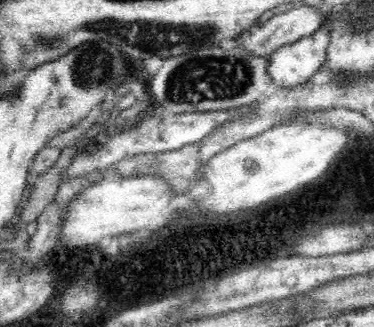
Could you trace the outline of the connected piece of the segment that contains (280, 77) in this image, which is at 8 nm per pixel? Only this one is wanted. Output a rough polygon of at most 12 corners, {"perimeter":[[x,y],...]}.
{"perimeter":[[329,30],[269,53],[273,83],[312,82],[327,55]]}

